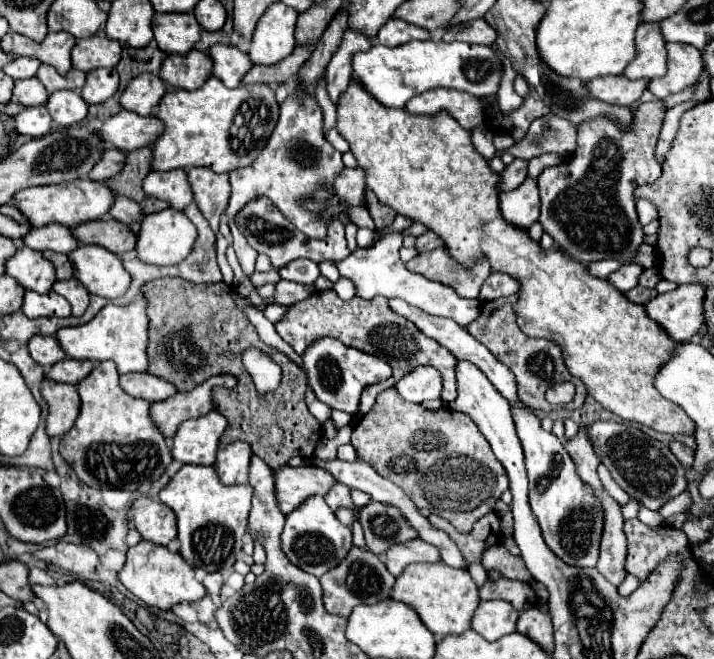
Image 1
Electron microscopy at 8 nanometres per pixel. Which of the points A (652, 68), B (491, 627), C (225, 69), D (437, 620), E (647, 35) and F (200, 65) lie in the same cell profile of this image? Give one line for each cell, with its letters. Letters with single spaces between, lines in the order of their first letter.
A E
B
C
D
F

